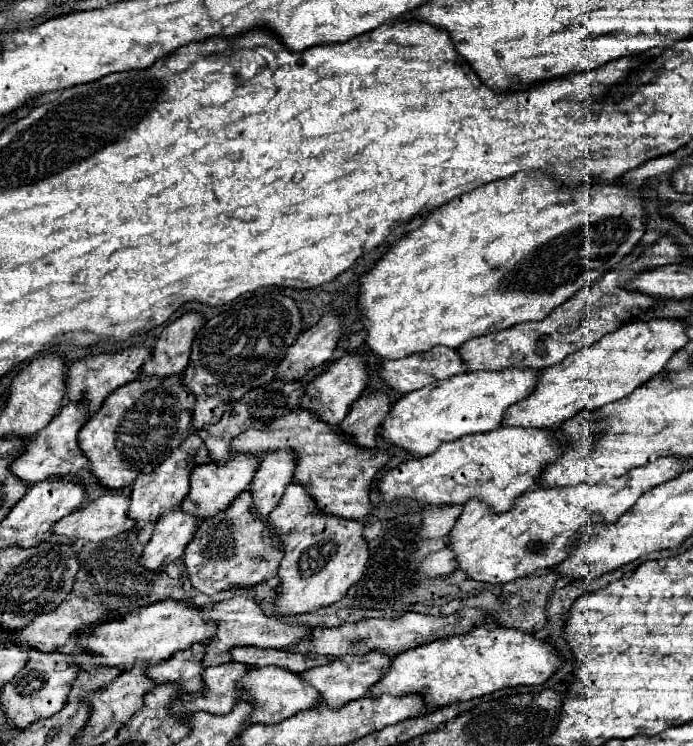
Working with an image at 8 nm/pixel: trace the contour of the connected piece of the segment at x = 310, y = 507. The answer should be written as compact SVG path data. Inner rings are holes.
M291 482L287 486L281 502L267 516L267 524L271 532L281 536L285 550L277 572L281 578L277 588L279 614L303 614L329 606L341 600L347 590L361 580L369 560L369 542L363 538L365 524L361 520L321 514L303 484Z

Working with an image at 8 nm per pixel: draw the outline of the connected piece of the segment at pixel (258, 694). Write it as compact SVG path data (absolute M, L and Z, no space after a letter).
M279 666L255 668L243 680L239 680L239 688L243 690L241 700L253 700L259 708L257 712L253 712L253 724L259 724L259 722L273 724L273 722L281 722L285 718L291 718L297 712L313 708L321 696L317 692L317 688L311 686L309 682L305 682L305 678L299 672L279 668Z

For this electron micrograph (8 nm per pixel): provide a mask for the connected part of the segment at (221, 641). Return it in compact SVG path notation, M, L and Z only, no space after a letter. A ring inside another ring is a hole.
M233 596L231 600L219 602L203 612L205 618L215 620L219 630L213 642L207 644L207 654L205 654L205 666L213 664L223 664L231 660L231 650L237 646L259 646L259 648L291 648L299 644L307 632L311 632L311 626L307 624L287 624L283 622L281 616L277 614L265 614L261 610L261 604L253 596Z

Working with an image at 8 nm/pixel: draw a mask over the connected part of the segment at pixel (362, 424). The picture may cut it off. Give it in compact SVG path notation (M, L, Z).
M371 392L359 398L347 418L339 424L347 436L363 448L375 448L375 438L381 434L383 420L391 412L391 398L383 392Z

